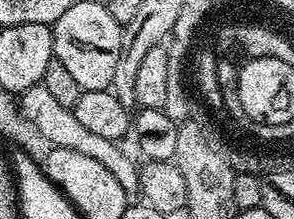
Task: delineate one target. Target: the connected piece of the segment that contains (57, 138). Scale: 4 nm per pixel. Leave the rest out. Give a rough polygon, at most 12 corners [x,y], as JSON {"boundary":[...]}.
{"boundary":[[42,83],[21,93],[28,121],[53,147],[101,162],[128,194],[139,165],[100,138]]}

